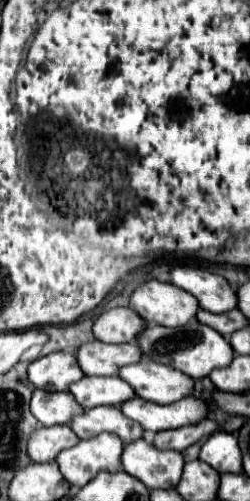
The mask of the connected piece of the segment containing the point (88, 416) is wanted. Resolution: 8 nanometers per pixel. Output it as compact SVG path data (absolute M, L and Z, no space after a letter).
M93 407L75 415L69 423L77 437L93 437L101 431L109 431L121 437L123 443L129 443L143 435L141 425L127 419L117 407Z

